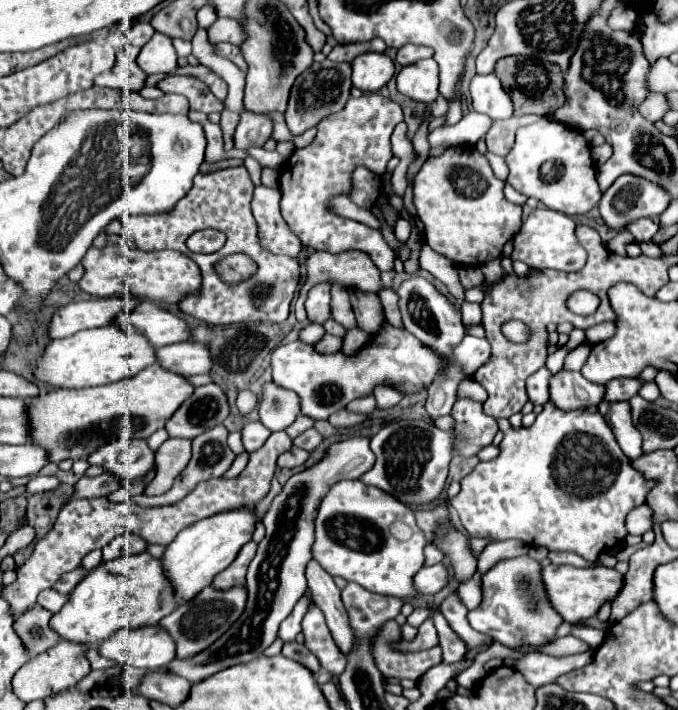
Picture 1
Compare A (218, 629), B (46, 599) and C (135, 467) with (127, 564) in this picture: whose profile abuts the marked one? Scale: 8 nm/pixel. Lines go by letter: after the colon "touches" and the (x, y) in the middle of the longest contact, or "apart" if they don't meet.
A: touches (167, 615)
B: touches (63, 605)
C: apart

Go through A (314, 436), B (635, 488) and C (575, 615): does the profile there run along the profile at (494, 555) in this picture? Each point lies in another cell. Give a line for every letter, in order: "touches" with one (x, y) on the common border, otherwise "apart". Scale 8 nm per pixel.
A: apart
B: touches (510, 539)
C: apart

